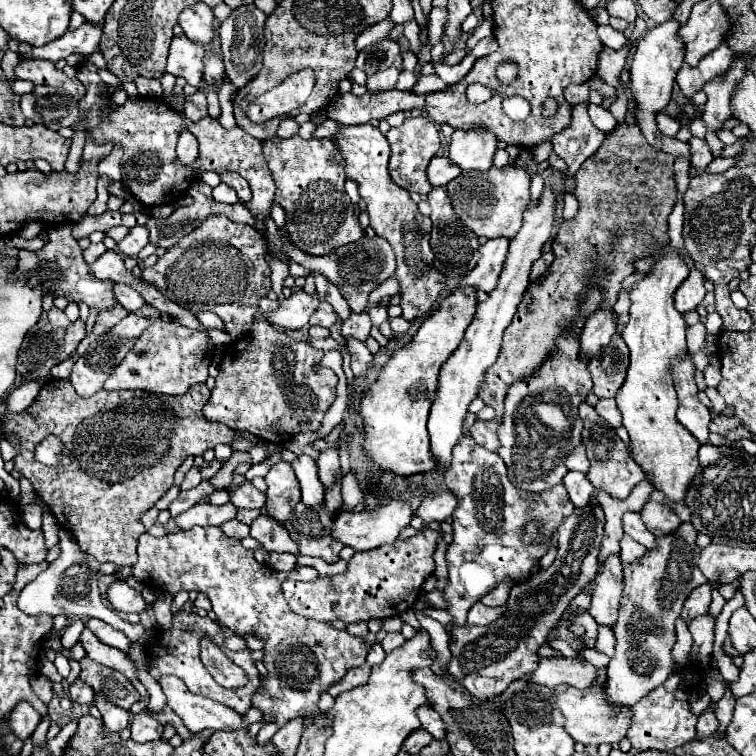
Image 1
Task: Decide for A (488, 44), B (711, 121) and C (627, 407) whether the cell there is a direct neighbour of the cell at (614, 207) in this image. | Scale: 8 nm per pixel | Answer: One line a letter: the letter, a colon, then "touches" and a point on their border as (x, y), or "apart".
A: apart
B: apart
C: touches (659, 249)

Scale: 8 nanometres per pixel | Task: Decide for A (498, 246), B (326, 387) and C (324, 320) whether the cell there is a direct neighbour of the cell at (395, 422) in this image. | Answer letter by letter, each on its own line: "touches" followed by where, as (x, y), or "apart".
A: touches (473, 289)
B: apart
C: apart

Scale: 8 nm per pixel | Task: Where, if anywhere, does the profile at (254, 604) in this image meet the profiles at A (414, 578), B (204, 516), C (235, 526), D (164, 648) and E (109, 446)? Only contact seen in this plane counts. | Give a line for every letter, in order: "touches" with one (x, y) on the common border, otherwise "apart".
A: touches (290, 607)
B: touches (200, 526)
C: touches (227, 534)
D: touches (256, 691)
E: touches (136, 549)

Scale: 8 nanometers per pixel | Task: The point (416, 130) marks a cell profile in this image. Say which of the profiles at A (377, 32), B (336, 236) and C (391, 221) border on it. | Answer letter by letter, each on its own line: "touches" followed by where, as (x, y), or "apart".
A: apart
B: apart
C: touches (388, 169)

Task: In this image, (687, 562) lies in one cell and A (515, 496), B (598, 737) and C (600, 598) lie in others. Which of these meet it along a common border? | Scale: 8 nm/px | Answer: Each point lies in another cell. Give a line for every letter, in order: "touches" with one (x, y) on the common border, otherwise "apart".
A: apart
B: touches (615, 702)
C: touches (622, 595)

